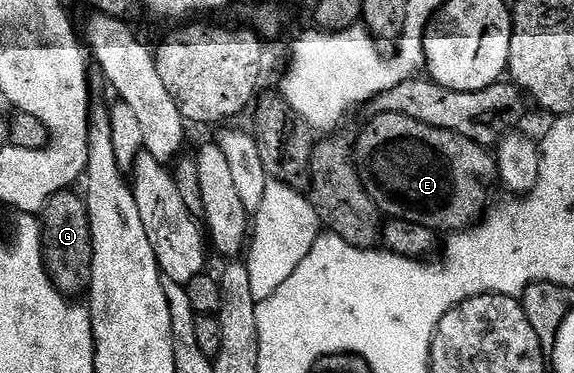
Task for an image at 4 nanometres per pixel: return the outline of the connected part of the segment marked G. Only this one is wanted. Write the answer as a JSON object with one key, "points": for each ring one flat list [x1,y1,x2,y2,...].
{"points":[[73,190,55,193,39,213,41,222,41,253,45,256,45,268,53,285,67,298,81,298,88,293,93,265,93,235,91,218,84,195]]}

